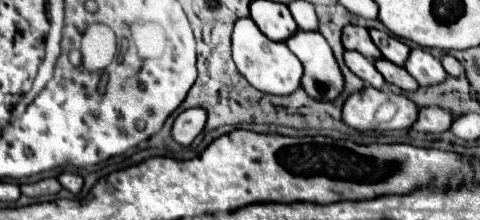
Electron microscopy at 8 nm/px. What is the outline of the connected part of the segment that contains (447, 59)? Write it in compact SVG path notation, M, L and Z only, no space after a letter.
M443 56L441 62L443 62L443 68L447 70L447 74L451 74L451 76L455 76L455 78L463 78L463 64L461 64L457 58L453 58L453 56Z

